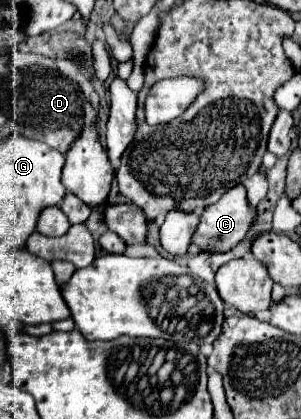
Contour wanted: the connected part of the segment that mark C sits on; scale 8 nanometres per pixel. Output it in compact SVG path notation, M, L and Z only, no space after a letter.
M234 186L232 190L228 190L228 194L224 194L224 198L220 198L220 202L216 202L204 210L200 224L192 236L192 244L198 246L206 254L228 252L246 236L254 218L256 218L256 212L246 202L244 186Z

